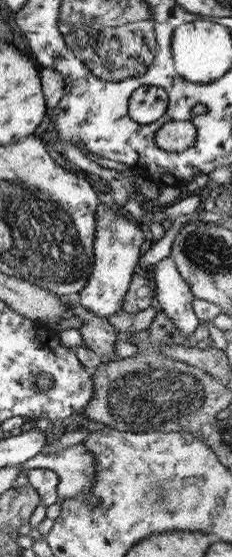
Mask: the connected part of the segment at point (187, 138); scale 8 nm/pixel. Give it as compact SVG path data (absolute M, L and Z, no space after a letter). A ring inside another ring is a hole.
M187 121L166 122L158 126L152 141L164 151L184 151L196 141L196 128Z

